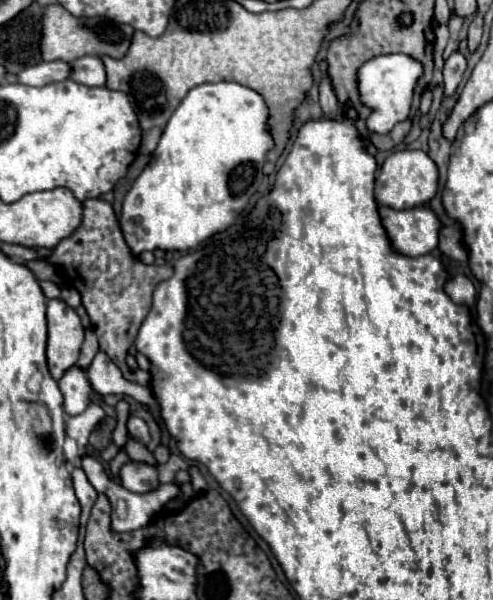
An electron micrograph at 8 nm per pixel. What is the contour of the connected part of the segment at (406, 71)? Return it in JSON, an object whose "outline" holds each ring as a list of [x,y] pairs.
{"outline":[[[388,54],[382,58],[372,58],[360,66],[358,94],[362,104],[366,104],[372,110],[372,114],[366,118],[366,126],[370,132],[387,134],[398,122],[408,118],[412,92],[420,74],[422,74],[422,64],[406,54]]]}

